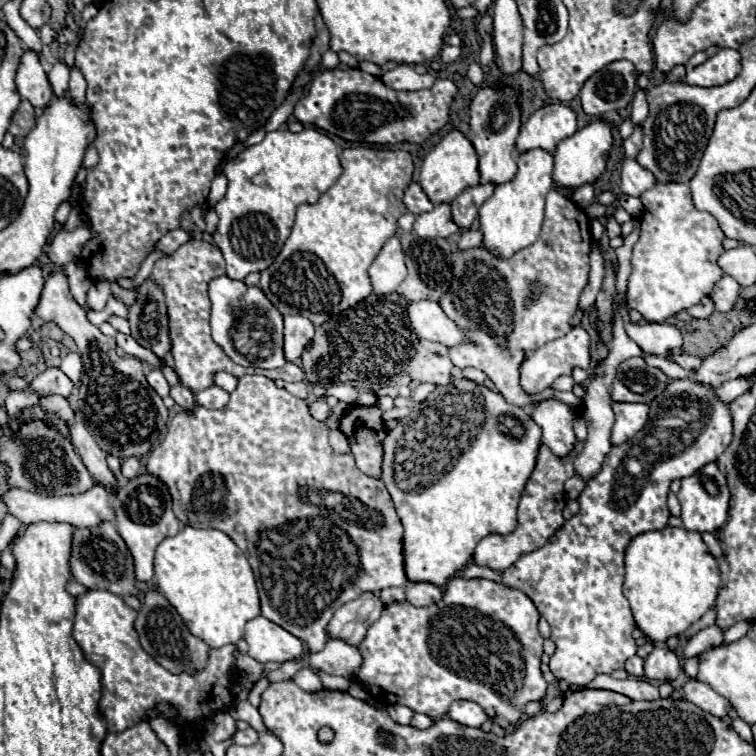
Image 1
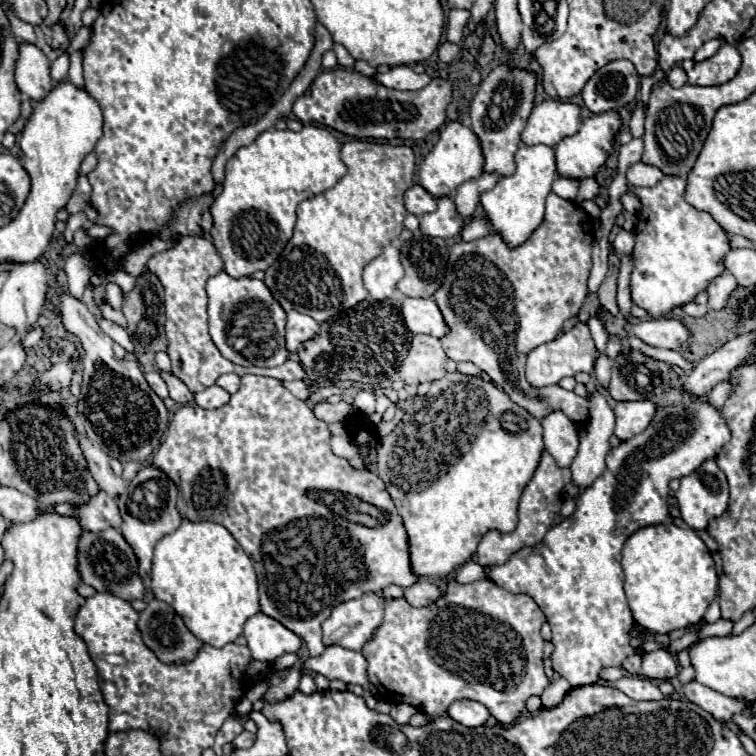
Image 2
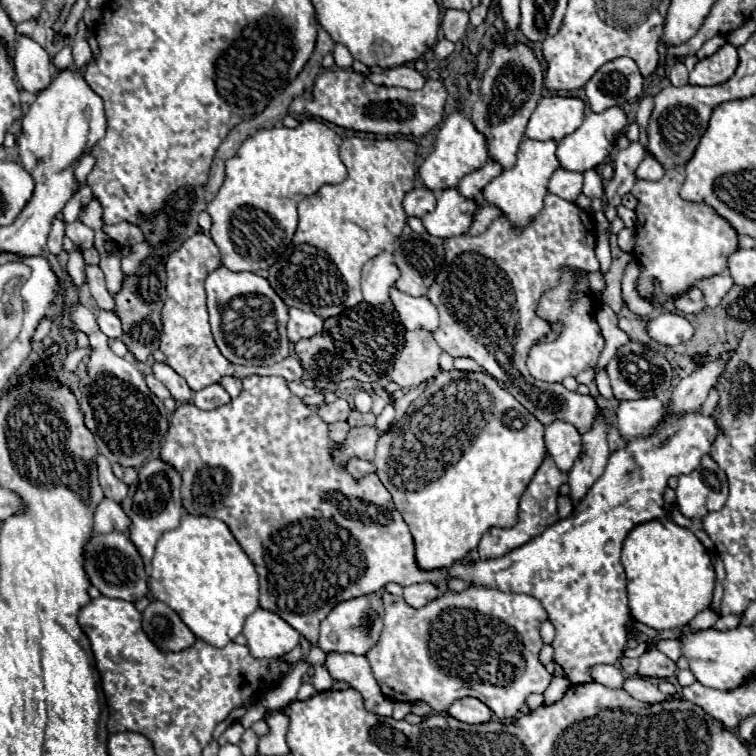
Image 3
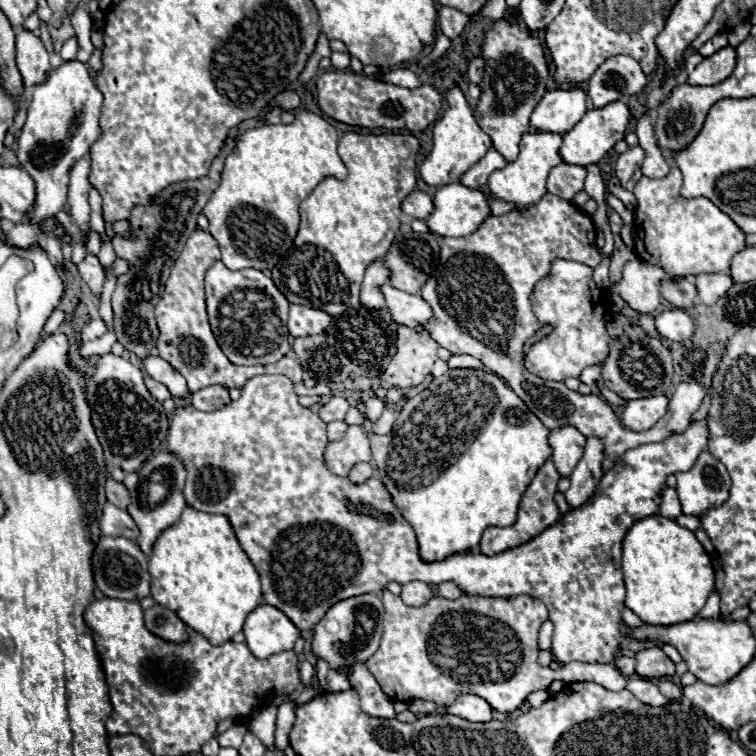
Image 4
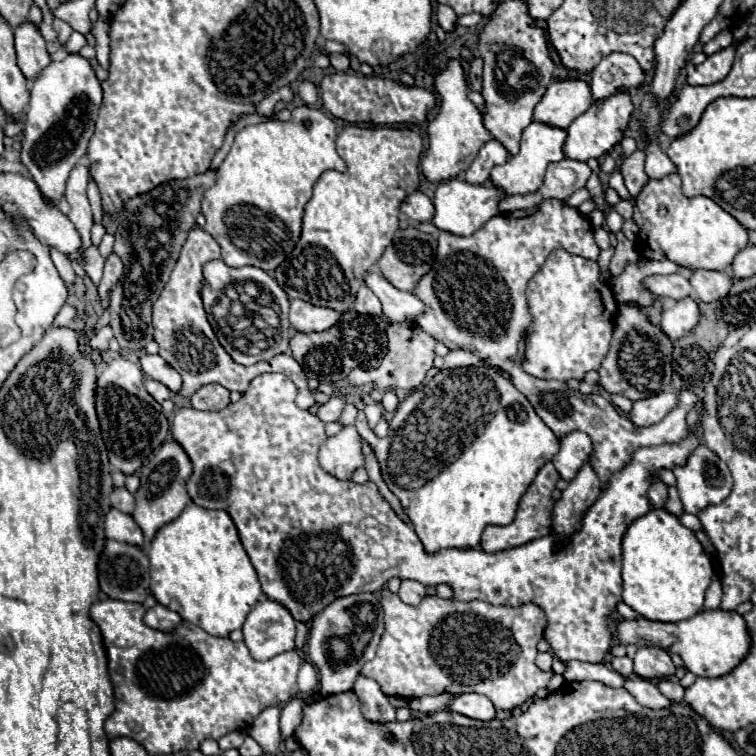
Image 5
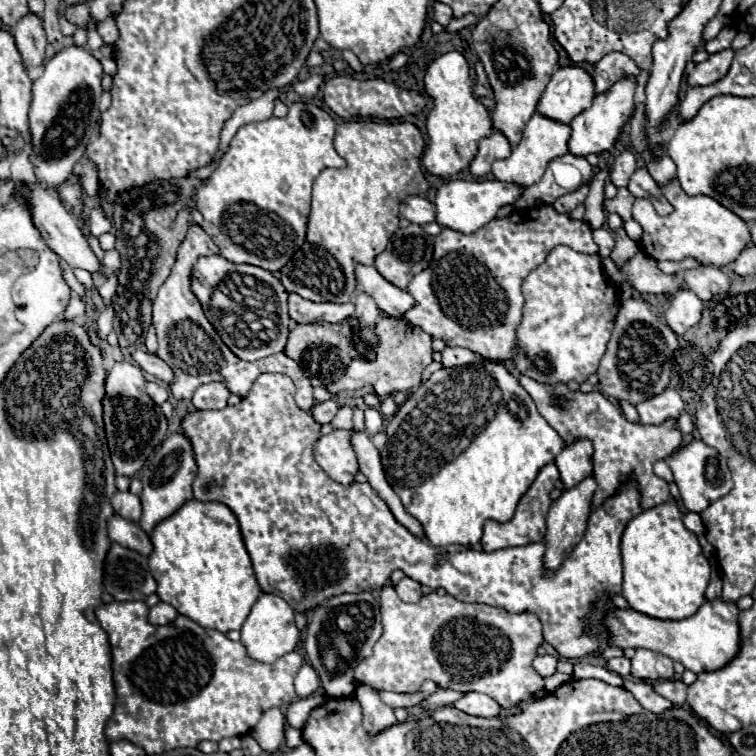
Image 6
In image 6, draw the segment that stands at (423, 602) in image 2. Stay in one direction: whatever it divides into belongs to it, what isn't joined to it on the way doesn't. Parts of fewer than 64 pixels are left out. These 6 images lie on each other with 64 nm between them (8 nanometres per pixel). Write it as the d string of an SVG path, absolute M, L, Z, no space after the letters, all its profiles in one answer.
M402 578L394 586L394 590L400 596L400 600L404 600L404 602L418 602L422 598L422 586L412 578Z

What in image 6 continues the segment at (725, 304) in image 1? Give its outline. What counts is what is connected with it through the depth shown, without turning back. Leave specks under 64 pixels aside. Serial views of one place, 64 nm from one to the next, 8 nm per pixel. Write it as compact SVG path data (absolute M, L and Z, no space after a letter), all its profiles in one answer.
M712 266L686 270L684 282L700 300L710 300L712 296L724 294L730 288L730 278L720 268L712 268Z

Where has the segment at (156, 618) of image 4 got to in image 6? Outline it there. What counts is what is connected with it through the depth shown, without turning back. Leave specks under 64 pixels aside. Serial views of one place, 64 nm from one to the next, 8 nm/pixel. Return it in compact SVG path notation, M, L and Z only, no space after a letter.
M158 602L150 614L148 614L148 622L154 624L154 626L166 626L170 622L174 622L178 616L178 612L170 606L170 604L164 604L164 602Z

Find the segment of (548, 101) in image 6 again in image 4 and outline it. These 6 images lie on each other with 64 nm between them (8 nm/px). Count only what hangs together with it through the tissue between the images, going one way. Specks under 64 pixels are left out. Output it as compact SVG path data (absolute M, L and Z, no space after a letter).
M550 90L530 116L530 130L554 132L564 136L586 112L586 94L582 90Z

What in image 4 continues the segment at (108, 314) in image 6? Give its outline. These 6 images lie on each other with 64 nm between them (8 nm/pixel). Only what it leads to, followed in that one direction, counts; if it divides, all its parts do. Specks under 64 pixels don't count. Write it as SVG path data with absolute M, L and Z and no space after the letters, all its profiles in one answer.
M106 332L102 338L92 340L92 342L88 342L88 344L82 344L82 346L80 346L80 354L82 354L84 358L92 358L92 356L110 352L110 348L112 348L114 342L116 342L116 334L114 334L114 332Z

